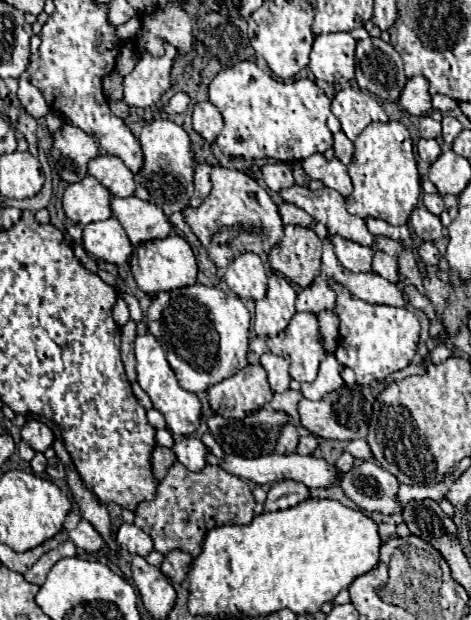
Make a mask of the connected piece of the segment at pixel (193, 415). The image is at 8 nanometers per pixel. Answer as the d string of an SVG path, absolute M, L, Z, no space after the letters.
M146 333L144 337L136 337L136 371L138 371L138 383L140 387L150 395L154 407L166 417L166 425L174 435L190 435L200 427L200 401L194 393L184 391L178 381L174 371L170 369L164 349L160 343Z

